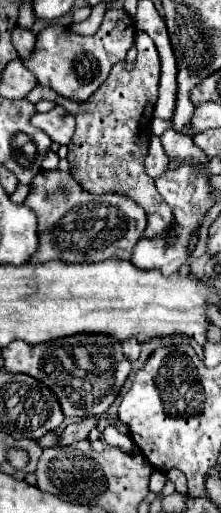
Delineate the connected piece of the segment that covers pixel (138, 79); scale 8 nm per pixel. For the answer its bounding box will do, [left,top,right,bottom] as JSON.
[27,32,173,238]

